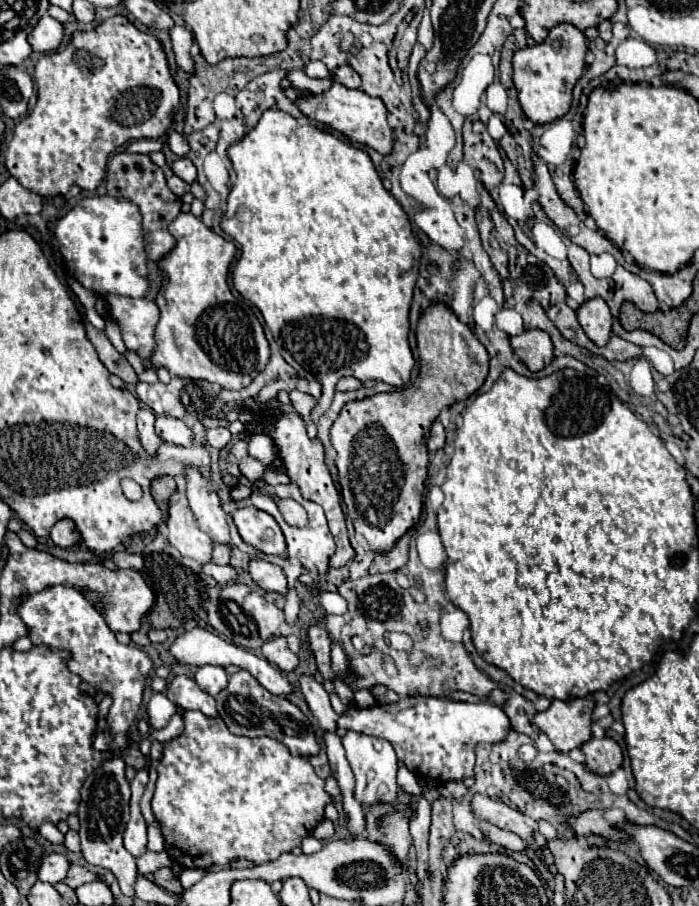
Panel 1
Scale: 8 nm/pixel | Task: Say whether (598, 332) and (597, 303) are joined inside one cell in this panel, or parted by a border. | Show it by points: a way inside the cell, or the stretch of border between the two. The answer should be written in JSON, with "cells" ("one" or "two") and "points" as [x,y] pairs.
{"cells":"one","points":[[593,319]]}

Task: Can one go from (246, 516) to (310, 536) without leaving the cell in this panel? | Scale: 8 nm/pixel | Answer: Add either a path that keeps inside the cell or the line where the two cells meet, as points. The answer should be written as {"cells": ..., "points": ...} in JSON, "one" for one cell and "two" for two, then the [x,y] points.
{"cells":"two","points":[[257,509],[271,515],[279,524],[285,536],[287,557]]}

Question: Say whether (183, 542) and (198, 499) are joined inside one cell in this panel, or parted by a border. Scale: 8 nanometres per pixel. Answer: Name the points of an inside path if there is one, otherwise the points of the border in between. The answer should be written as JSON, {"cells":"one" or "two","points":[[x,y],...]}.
{"cells":"two","points":[[184,486],[191,511],[195,514],[199,527],[209,535],[214,544]]}

